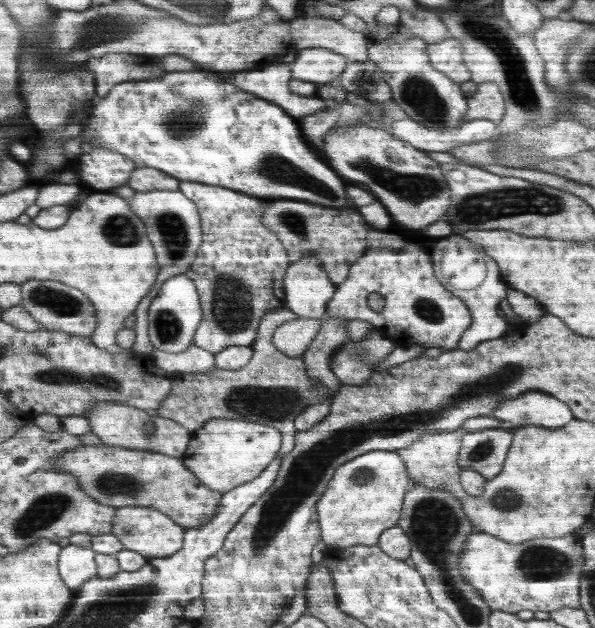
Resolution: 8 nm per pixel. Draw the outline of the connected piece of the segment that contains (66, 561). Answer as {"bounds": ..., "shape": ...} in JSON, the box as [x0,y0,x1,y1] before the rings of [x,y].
{"bounds":[60,545,95,589],"shape":[[[67,545],[60,556],[60,575],[69,589],[83,587],[92,580],[95,575],[95,563],[93,550],[77,545]]]}

